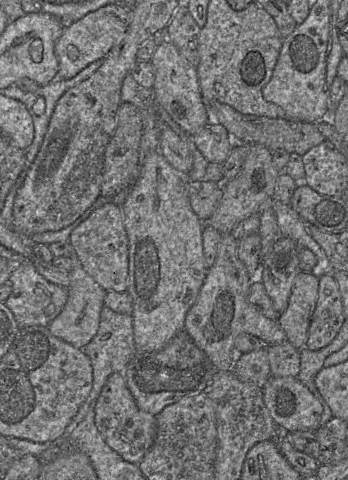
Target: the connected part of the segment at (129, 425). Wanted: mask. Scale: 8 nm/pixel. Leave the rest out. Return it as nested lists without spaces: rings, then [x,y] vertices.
[[[121,372],[108,377],[97,398],[95,424],[107,445],[125,461],[135,464],[141,461],[154,443],[157,429],[156,417],[137,406]]]

